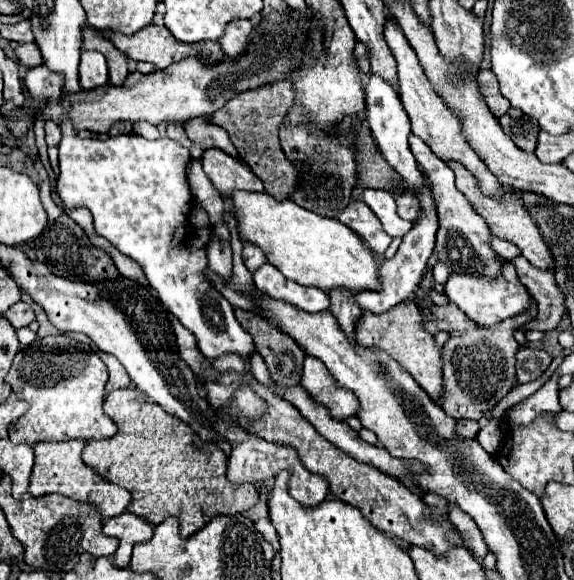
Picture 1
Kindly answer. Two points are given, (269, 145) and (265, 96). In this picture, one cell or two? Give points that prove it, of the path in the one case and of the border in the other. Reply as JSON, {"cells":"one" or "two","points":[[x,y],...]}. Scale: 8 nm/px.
{"cells":"one","points":[[267,135]]}

